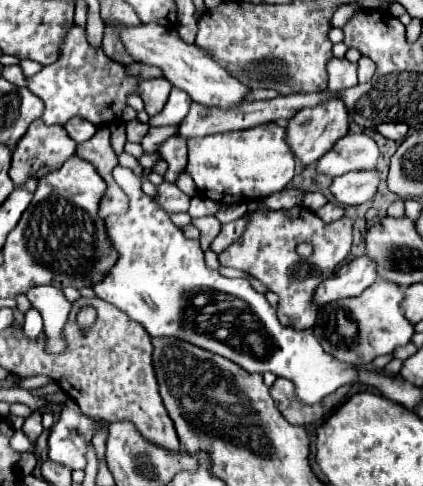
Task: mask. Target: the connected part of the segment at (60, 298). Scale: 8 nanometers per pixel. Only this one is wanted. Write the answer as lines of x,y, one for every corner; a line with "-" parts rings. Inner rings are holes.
34,286
30,292
26,292
26,298
30,304
40,310
44,318
44,330
48,336
48,352
58,354
66,348
66,342
62,340
62,328
66,324
70,302
62,294
62,290
54,286

